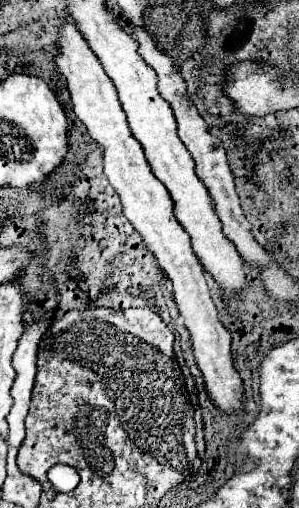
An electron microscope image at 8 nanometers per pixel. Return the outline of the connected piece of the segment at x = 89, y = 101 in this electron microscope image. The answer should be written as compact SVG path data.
M60 20L60 24L56 26L56 32L58 32L58 48L56 48L54 62L60 74L68 82L74 114L88 128L88 134L98 144L104 146L104 174L122 200L124 216L140 232L144 244L154 252L160 268L164 270L164 274L174 286L174 300L184 318L184 326L190 332L194 358L204 376L206 392L210 394L210 400L224 414L236 414L238 410L244 408L246 398L244 398L242 378L238 370L234 368L232 354L230 354L230 332L224 328L220 320L218 308L210 296L204 268L190 246L190 238L180 226L180 222L174 218L172 198L168 190L164 188L164 184L152 174L144 158L144 150L140 142L130 134L124 110L116 96L116 88L106 76L100 60L90 50L84 36L68 20Z

